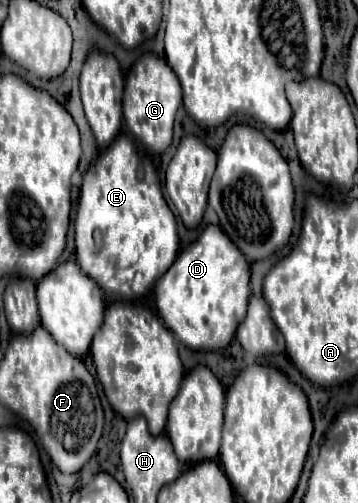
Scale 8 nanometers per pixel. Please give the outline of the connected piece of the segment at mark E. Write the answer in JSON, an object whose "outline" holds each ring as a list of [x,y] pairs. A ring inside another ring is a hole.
{"outline":[[[119,136],[83,176],[75,218],[75,258],[79,268],[109,296],[133,302],[153,290],[155,282],[175,262],[177,248],[179,240],[175,216],[163,198],[159,176],[151,160],[129,136]]]}

